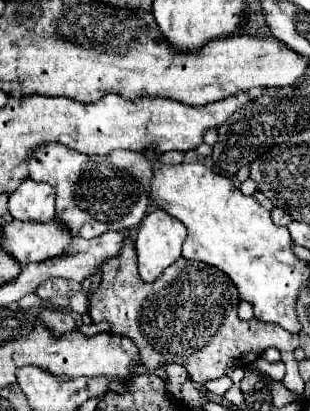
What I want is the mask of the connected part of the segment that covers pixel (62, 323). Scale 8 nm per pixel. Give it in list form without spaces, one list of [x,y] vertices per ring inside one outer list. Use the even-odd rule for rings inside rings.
[[[43,309],[41,311],[41,321],[45,323],[45,327],[55,337],[61,337],[65,333],[71,333],[77,327],[75,321],[73,321],[73,317],[67,311],[61,311],[61,309]]]

